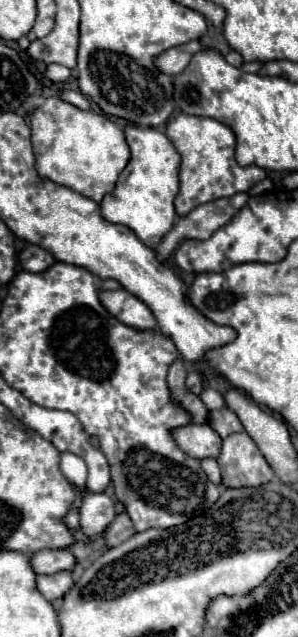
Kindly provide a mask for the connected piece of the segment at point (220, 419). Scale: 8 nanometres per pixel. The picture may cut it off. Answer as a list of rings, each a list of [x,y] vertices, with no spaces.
[[[216,409],[216,411],[210,411],[208,415],[208,425],[224,439],[228,437],[230,433],[238,433],[242,431],[242,423],[238,421],[238,417],[230,411],[230,409]]]

